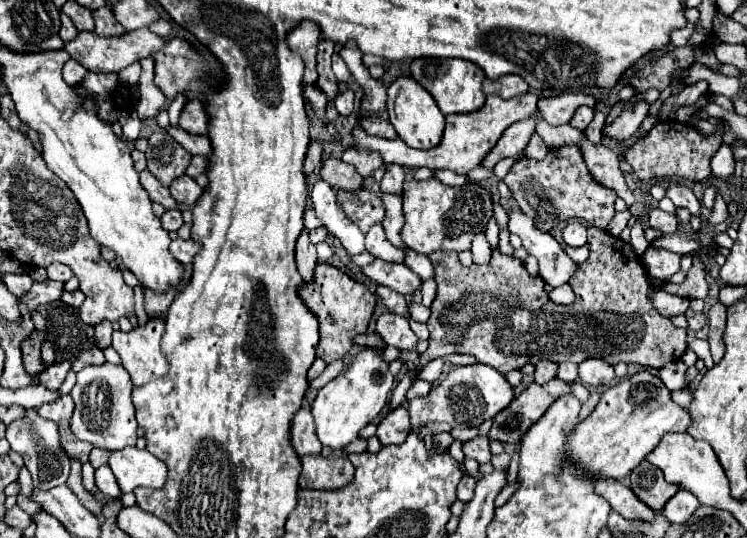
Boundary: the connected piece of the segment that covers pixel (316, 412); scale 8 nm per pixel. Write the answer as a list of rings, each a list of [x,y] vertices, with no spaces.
[[[365,347],[359,353],[355,353],[345,363],[341,375],[337,375],[323,389],[319,389],[311,405],[319,441],[337,453],[343,453],[345,445],[357,439],[359,429],[363,429],[381,413],[381,409],[387,403],[389,391],[393,389],[393,381],[395,377],[387,369],[387,363],[383,361],[379,347]]]

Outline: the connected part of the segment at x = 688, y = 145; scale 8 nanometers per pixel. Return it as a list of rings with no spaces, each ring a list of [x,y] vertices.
[[[659,121],[649,135],[639,139],[627,153],[625,161],[633,167],[635,177],[639,181],[651,181],[659,177],[679,177],[689,181],[703,181],[709,177],[709,161],[721,147],[723,125],[719,123],[719,131],[711,137],[701,135],[695,127],[687,127],[679,121]]]

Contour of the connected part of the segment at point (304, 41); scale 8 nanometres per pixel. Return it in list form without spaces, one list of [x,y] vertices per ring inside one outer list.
[[[303,21],[299,27],[295,27],[287,35],[287,43],[293,51],[297,51],[303,61],[305,61],[305,73],[303,73],[303,83],[315,83],[317,81],[317,43],[321,39],[321,27],[313,21]]]

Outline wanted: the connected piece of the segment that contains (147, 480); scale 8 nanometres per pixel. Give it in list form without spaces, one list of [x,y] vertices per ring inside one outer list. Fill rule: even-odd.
[[[125,447],[113,451],[109,455],[109,467],[123,493],[133,491],[135,487],[159,489],[167,479],[167,467],[147,449]]]

